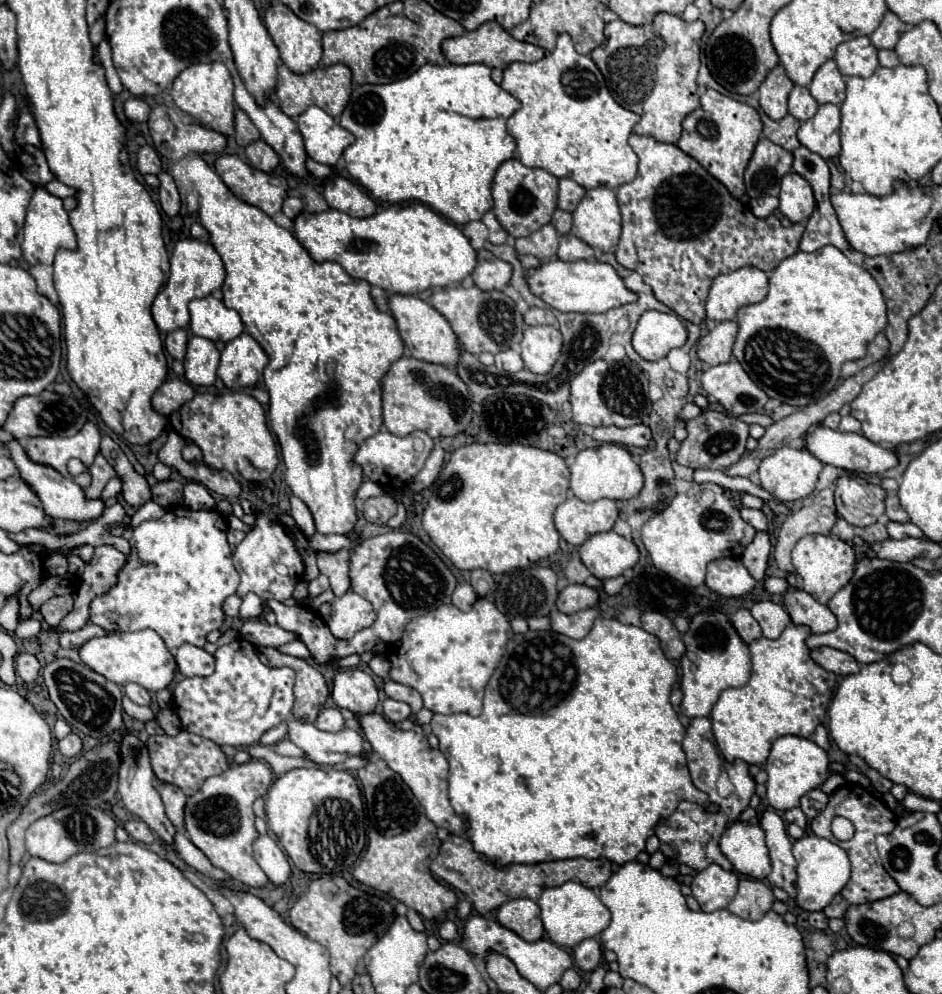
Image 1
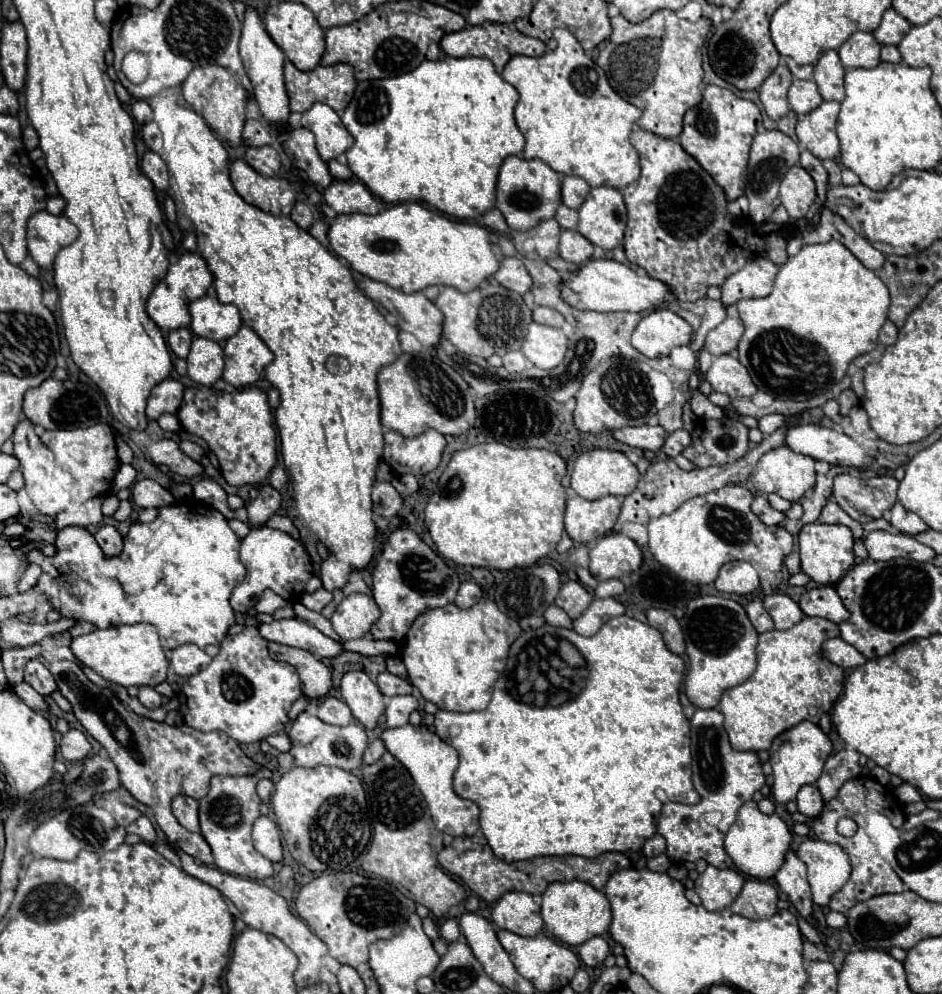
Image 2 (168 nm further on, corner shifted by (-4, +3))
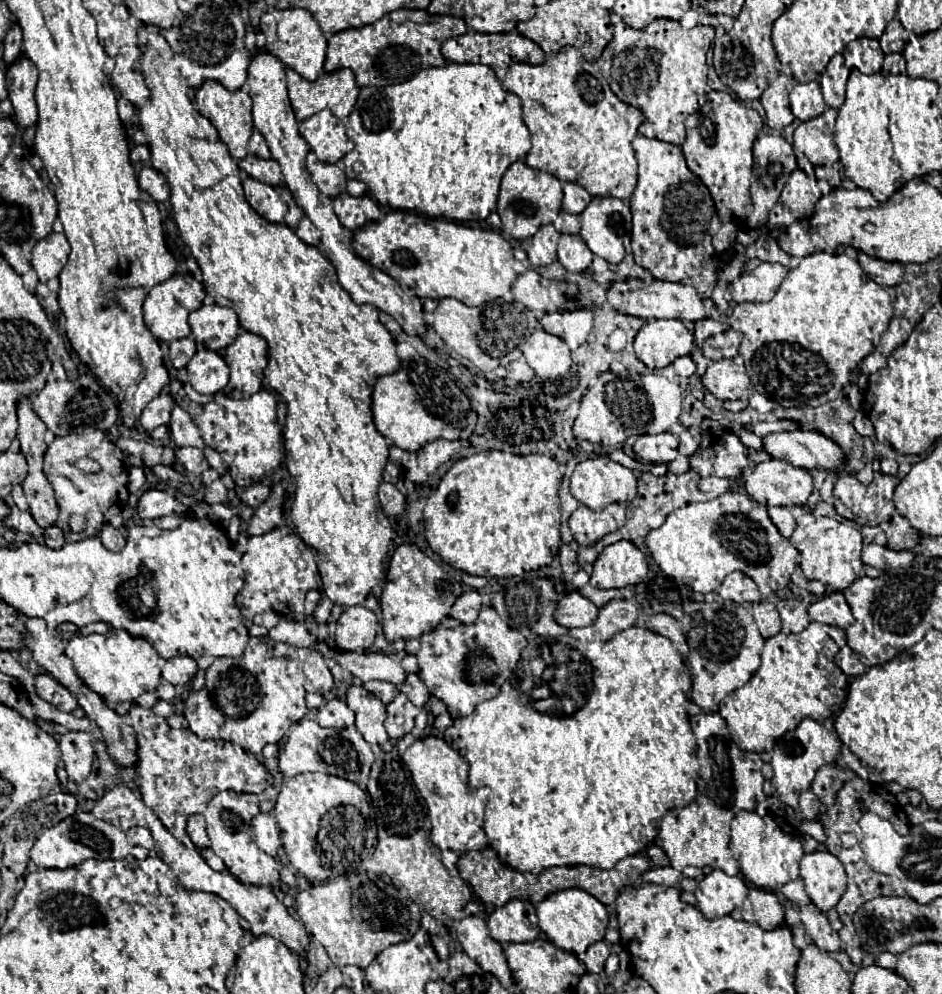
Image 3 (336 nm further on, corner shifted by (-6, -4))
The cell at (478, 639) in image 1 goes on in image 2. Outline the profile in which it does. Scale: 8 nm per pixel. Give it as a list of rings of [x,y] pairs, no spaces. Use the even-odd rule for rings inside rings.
[[[482,598],[470,610],[462,610],[456,604],[448,604],[444,608],[426,610],[420,614],[406,634],[406,644],[402,650],[402,662],[408,670],[408,680],[422,694],[424,700],[434,702],[440,710],[456,710],[456,712],[474,712],[486,710],[492,698],[492,686],[496,678],[506,668],[508,648],[522,634],[516,620],[502,614],[496,602]]]

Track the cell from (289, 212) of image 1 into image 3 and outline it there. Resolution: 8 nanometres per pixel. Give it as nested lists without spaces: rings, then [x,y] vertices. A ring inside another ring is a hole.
[[[302,219],[302,223],[296,229],[296,237],[306,245],[312,245],[312,247],[320,245],[320,237],[316,235],[316,231],[314,231],[314,227],[312,227],[312,223],[308,219]]]

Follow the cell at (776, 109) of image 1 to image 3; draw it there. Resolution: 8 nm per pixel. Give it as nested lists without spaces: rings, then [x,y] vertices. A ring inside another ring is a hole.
[[[780,73],[772,83],[764,87],[760,95],[760,105],[766,113],[766,125],[772,129],[780,129],[794,121],[788,99],[786,99],[788,89],[790,89],[790,79]]]

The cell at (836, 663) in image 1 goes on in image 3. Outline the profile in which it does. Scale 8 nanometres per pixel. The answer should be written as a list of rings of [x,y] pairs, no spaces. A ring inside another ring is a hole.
[[[848,645],[840,649],[840,653],[836,655],[834,661],[836,661],[836,665],[838,665],[846,675],[852,675],[852,677],[862,675],[862,673],[866,671],[864,661],[862,661],[862,659],[858,657],[858,653],[854,653]]]

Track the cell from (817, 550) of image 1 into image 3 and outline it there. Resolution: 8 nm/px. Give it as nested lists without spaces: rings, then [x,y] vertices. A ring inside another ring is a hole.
[[[798,505],[792,507],[792,514],[797,527],[790,537],[790,543],[800,553],[802,575],[806,579],[818,579],[822,585],[834,591],[844,591],[862,573],[862,561],[860,561],[862,535],[860,531],[840,519],[816,517],[812,513],[806,513],[805,517],[802,507]],[[803,517],[804,521],[801,521],[800,518]]]

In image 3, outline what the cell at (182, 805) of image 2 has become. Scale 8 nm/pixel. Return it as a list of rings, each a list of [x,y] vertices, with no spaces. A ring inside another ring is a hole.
[[[192,815],[188,819],[186,829],[188,829],[188,837],[190,837],[190,841],[192,841],[194,847],[208,849],[210,841],[208,841],[208,835],[206,835],[206,821],[204,821],[202,815]]]

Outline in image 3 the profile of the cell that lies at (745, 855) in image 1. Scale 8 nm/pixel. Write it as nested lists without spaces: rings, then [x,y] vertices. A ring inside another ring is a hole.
[[[742,811],[742,813],[738,813],[738,817],[734,817],[734,821],[730,821],[730,851],[732,851],[732,855],[738,859],[744,877],[746,877],[750,883],[754,883],[756,887],[762,887],[762,889],[780,889],[780,887],[786,885],[788,881],[798,879],[798,861],[800,861],[802,855],[804,855],[798,837],[780,831],[780,829],[772,823],[772,819],[770,819],[768,815],[760,817],[760,815],[756,815],[754,811]]]

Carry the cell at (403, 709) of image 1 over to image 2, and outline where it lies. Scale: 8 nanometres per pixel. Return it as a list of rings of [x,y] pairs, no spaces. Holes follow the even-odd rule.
[[[392,696],[386,706],[386,724],[388,728],[408,724],[408,716],[418,710],[420,702],[416,696]]]

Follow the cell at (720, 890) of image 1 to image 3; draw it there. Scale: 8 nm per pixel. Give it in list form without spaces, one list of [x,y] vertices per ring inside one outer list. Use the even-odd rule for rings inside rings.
[[[716,869],[702,879],[696,887],[694,897],[698,909],[706,919],[718,919],[730,915],[746,899],[746,885],[738,877],[730,877],[724,871]]]

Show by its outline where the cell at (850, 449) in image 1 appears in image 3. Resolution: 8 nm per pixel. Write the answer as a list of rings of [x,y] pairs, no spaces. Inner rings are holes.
[[[796,427],[780,433],[770,433],[762,439],[762,449],[766,455],[784,459],[800,469],[842,469],[842,451],[824,435],[812,429]]]

